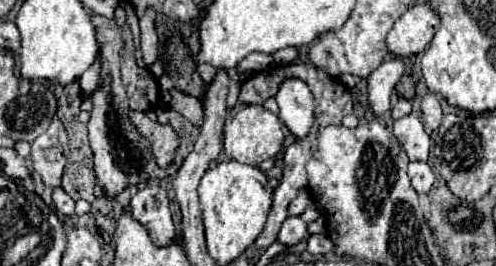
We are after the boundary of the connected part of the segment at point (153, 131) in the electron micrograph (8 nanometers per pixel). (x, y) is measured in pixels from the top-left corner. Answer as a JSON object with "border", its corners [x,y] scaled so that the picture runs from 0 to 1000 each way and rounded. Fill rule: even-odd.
{"border":[[[262,417],[262,447],[274,470],[274,485],[302,530],[315,613],[323,628],[339,628],[351,605],[351,583],[363,545],[359,500],[343,470],[302,455],[286,417]]]}

